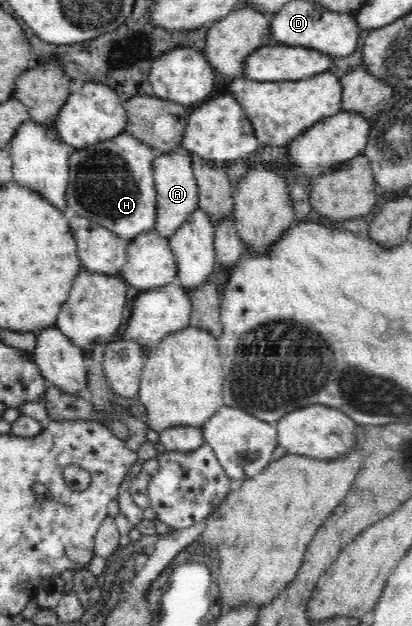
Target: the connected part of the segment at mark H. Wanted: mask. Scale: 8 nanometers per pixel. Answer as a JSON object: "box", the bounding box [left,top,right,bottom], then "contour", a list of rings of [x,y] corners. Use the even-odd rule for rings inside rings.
{"box":[65,131,157,242],"contour":[[[127,131],[111,140],[75,149],[69,157],[69,182],[65,200],[68,211],[86,217],[115,233],[125,242],[155,227],[157,193],[153,178],[154,148]]]}

